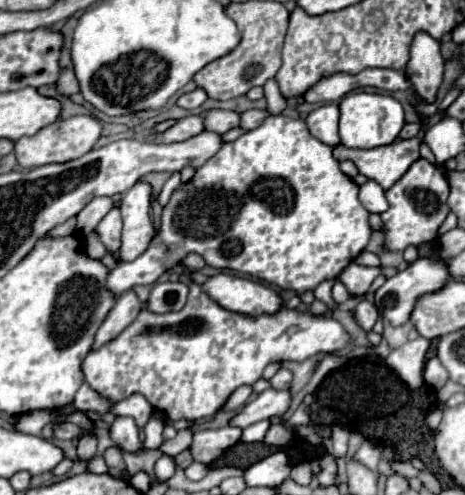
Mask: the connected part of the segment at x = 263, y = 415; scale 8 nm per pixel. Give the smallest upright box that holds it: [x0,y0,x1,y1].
[230,389,292,427]

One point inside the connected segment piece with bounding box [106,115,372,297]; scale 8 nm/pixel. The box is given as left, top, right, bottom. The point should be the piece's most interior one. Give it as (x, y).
(274, 204)

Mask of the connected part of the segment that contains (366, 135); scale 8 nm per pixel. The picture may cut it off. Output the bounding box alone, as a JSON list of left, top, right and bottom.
[340,93,404,149]

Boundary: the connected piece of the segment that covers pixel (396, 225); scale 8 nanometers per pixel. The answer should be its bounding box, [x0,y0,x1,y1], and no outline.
[382,159,448,251]

